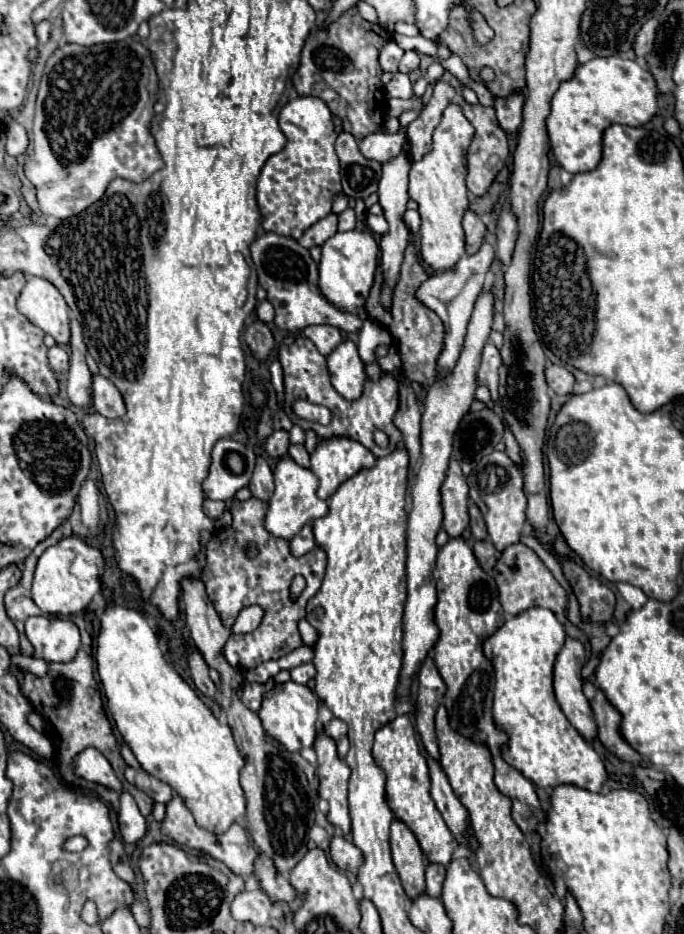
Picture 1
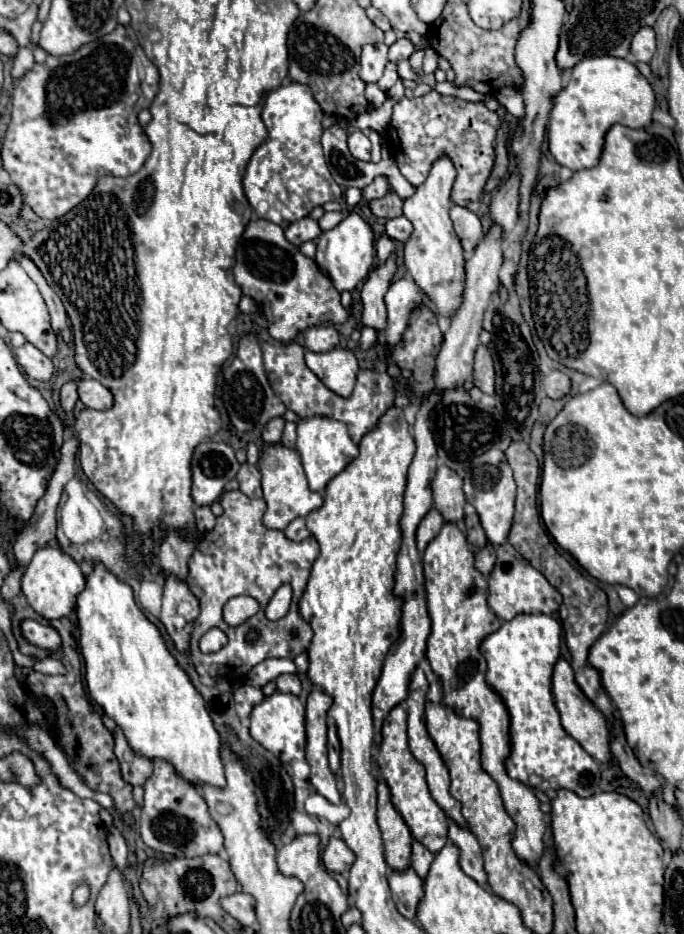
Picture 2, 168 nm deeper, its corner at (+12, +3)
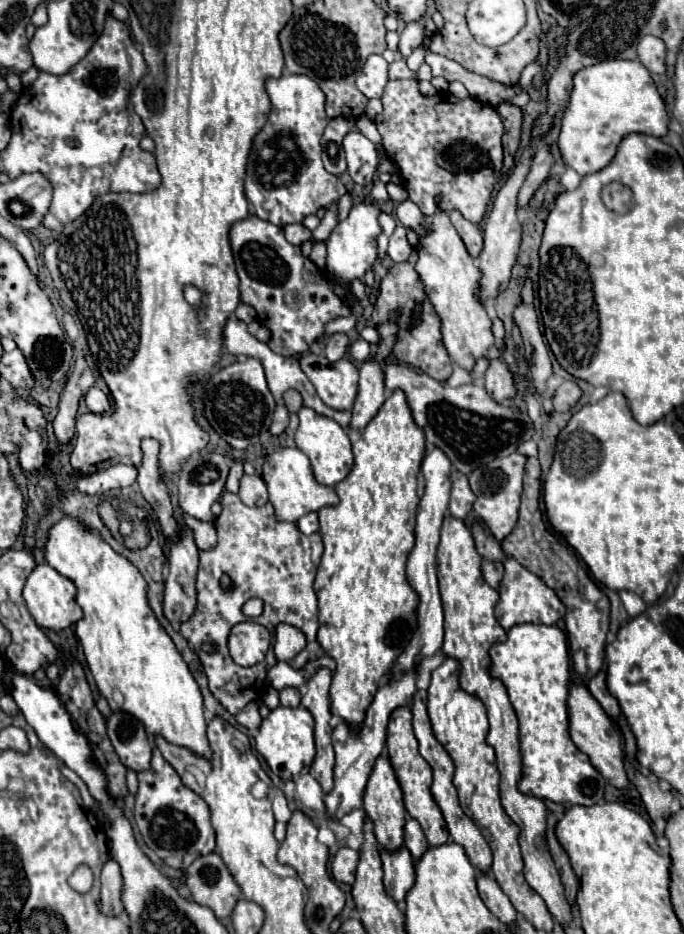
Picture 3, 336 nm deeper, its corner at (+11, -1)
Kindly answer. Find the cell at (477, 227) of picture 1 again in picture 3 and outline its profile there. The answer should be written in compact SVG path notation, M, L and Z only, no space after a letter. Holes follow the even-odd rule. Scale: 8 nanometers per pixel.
M451 211L449 213L449 219L451 219L453 227L457 229L457 233L461 235L461 239L463 239L469 255L471 257L477 257L481 253L481 249L483 249L483 235L481 235L479 225L469 223L459 211Z

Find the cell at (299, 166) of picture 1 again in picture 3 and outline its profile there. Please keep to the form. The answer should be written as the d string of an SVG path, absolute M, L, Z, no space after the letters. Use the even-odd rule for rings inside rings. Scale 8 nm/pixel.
M281 75L279 79L267 79L265 89L271 99L271 111L261 131L253 137L245 195L259 219L285 227L287 223L301 223L303 217L317 213L319 207L329 207L333 201L339 201L347 189L321 163L319 141L327 127L321 87L307 75Z

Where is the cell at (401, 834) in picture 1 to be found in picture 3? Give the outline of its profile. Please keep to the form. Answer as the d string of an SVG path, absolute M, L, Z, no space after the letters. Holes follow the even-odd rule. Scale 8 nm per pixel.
M383 753L377 757L373 771L369 775L367 787L365 787L365 803L363 809L367 813L367 819L373 823L373 833L377 837L377 843L387 849L387 851L395 851L403 845L403 825L405 825L405 805L403 805L403 795L401 795L401 787L397 783L395 771L391 767L389 757Z

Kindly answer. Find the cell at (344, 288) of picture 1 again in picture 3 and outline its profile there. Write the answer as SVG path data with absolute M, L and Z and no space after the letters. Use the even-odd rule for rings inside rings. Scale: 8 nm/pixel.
M357 203L351 207L347 219L343 219L327 239L327 271L333 273L345 285L353 279L365 275L365 271L377 259L377 235L381 233L379 225L379 207L375 203Z

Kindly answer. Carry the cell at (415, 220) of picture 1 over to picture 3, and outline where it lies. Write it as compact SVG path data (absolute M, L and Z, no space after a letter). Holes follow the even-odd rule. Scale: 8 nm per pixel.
M399 223L399 225L395 227L395 231L393 231L393 235L389 237L387 253L389 253L389 257L391 257L395 263L399 263L399 261L409 259L411 251L413 251L413 247L407 243L407 229Z

